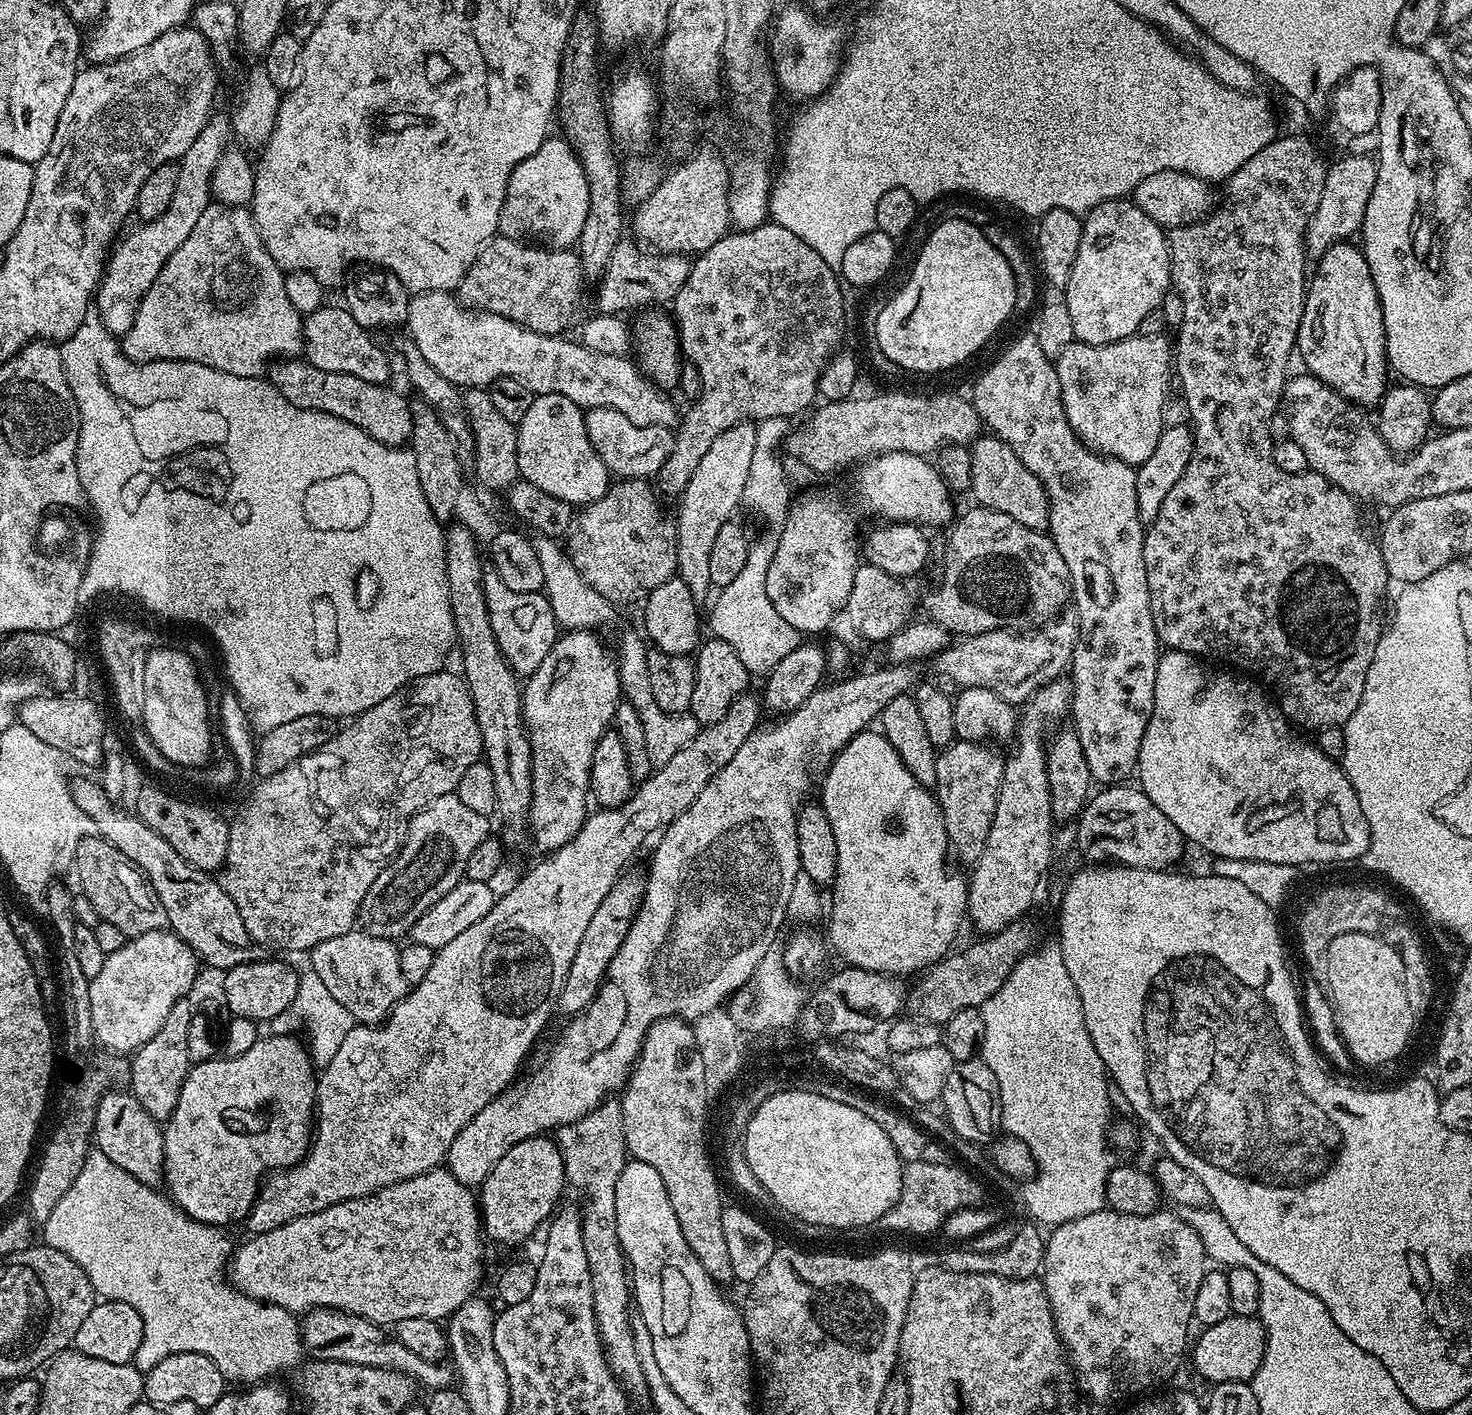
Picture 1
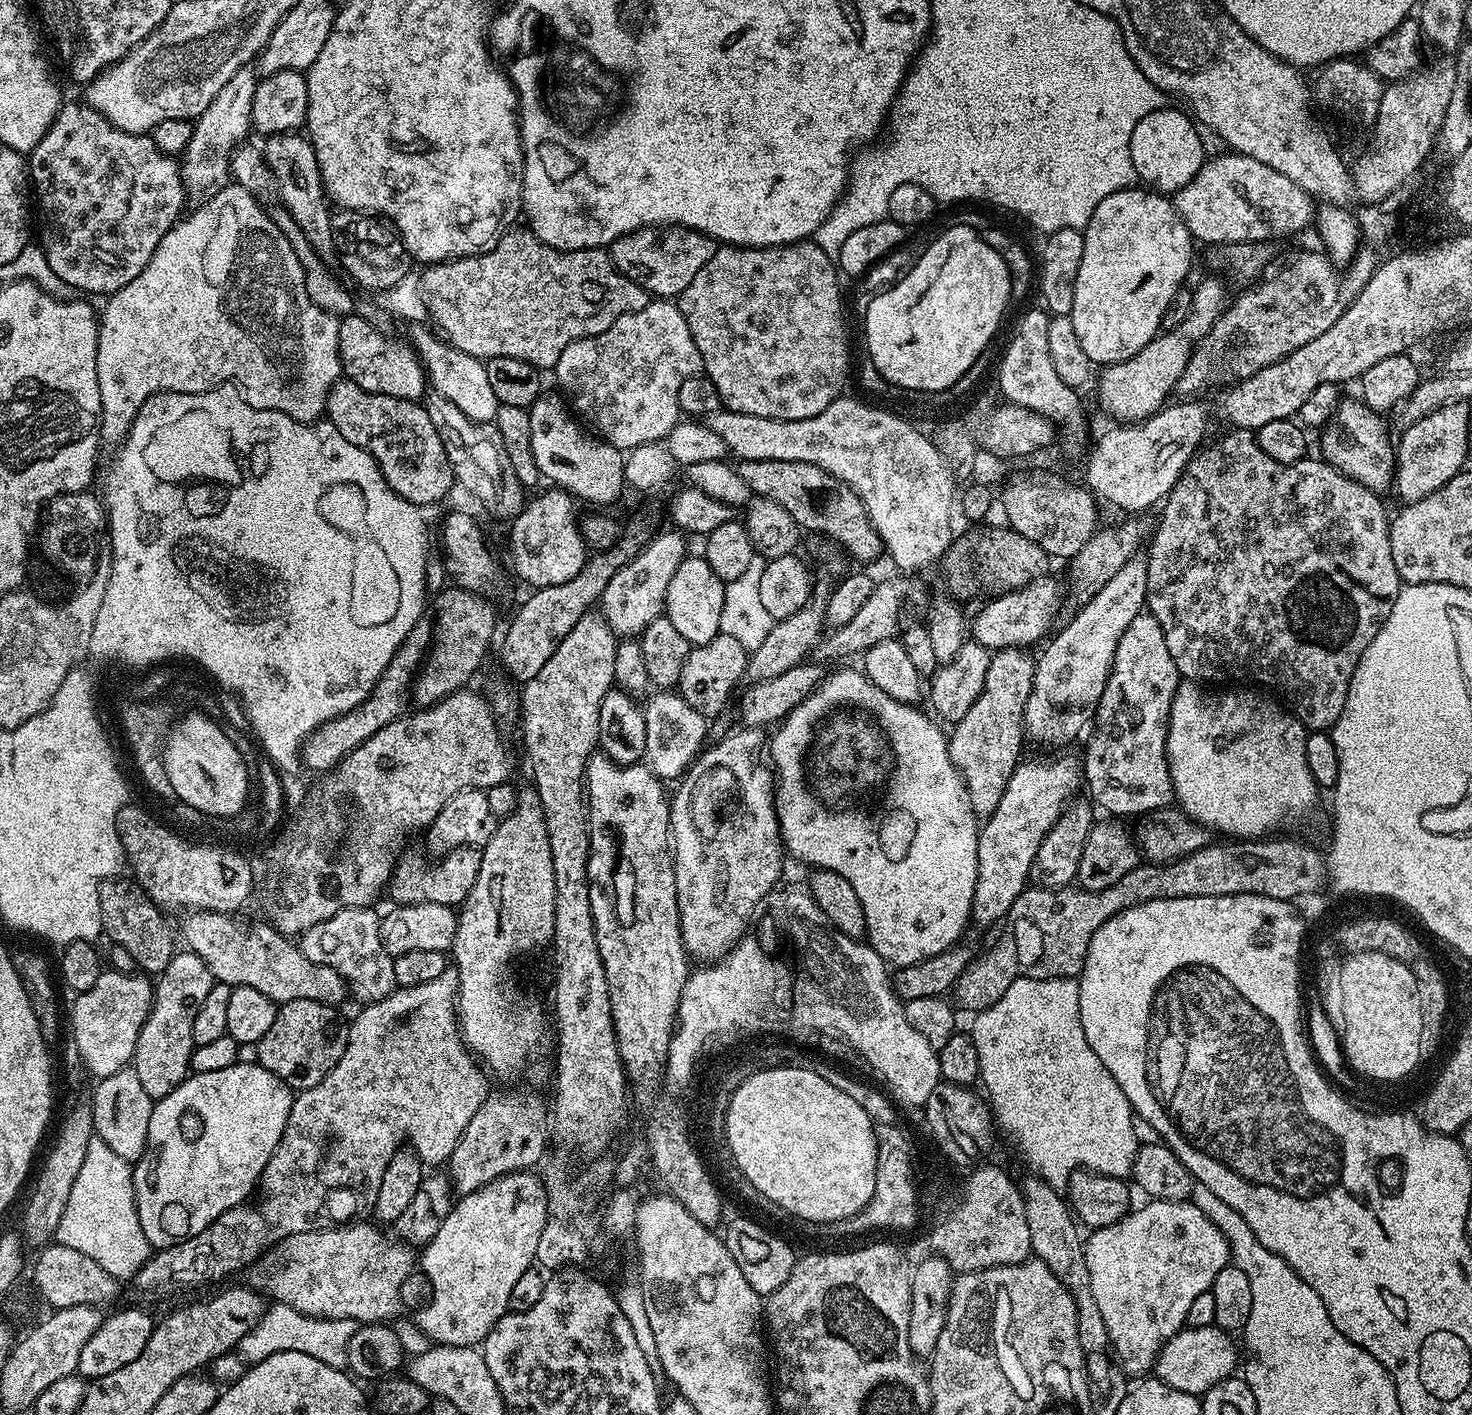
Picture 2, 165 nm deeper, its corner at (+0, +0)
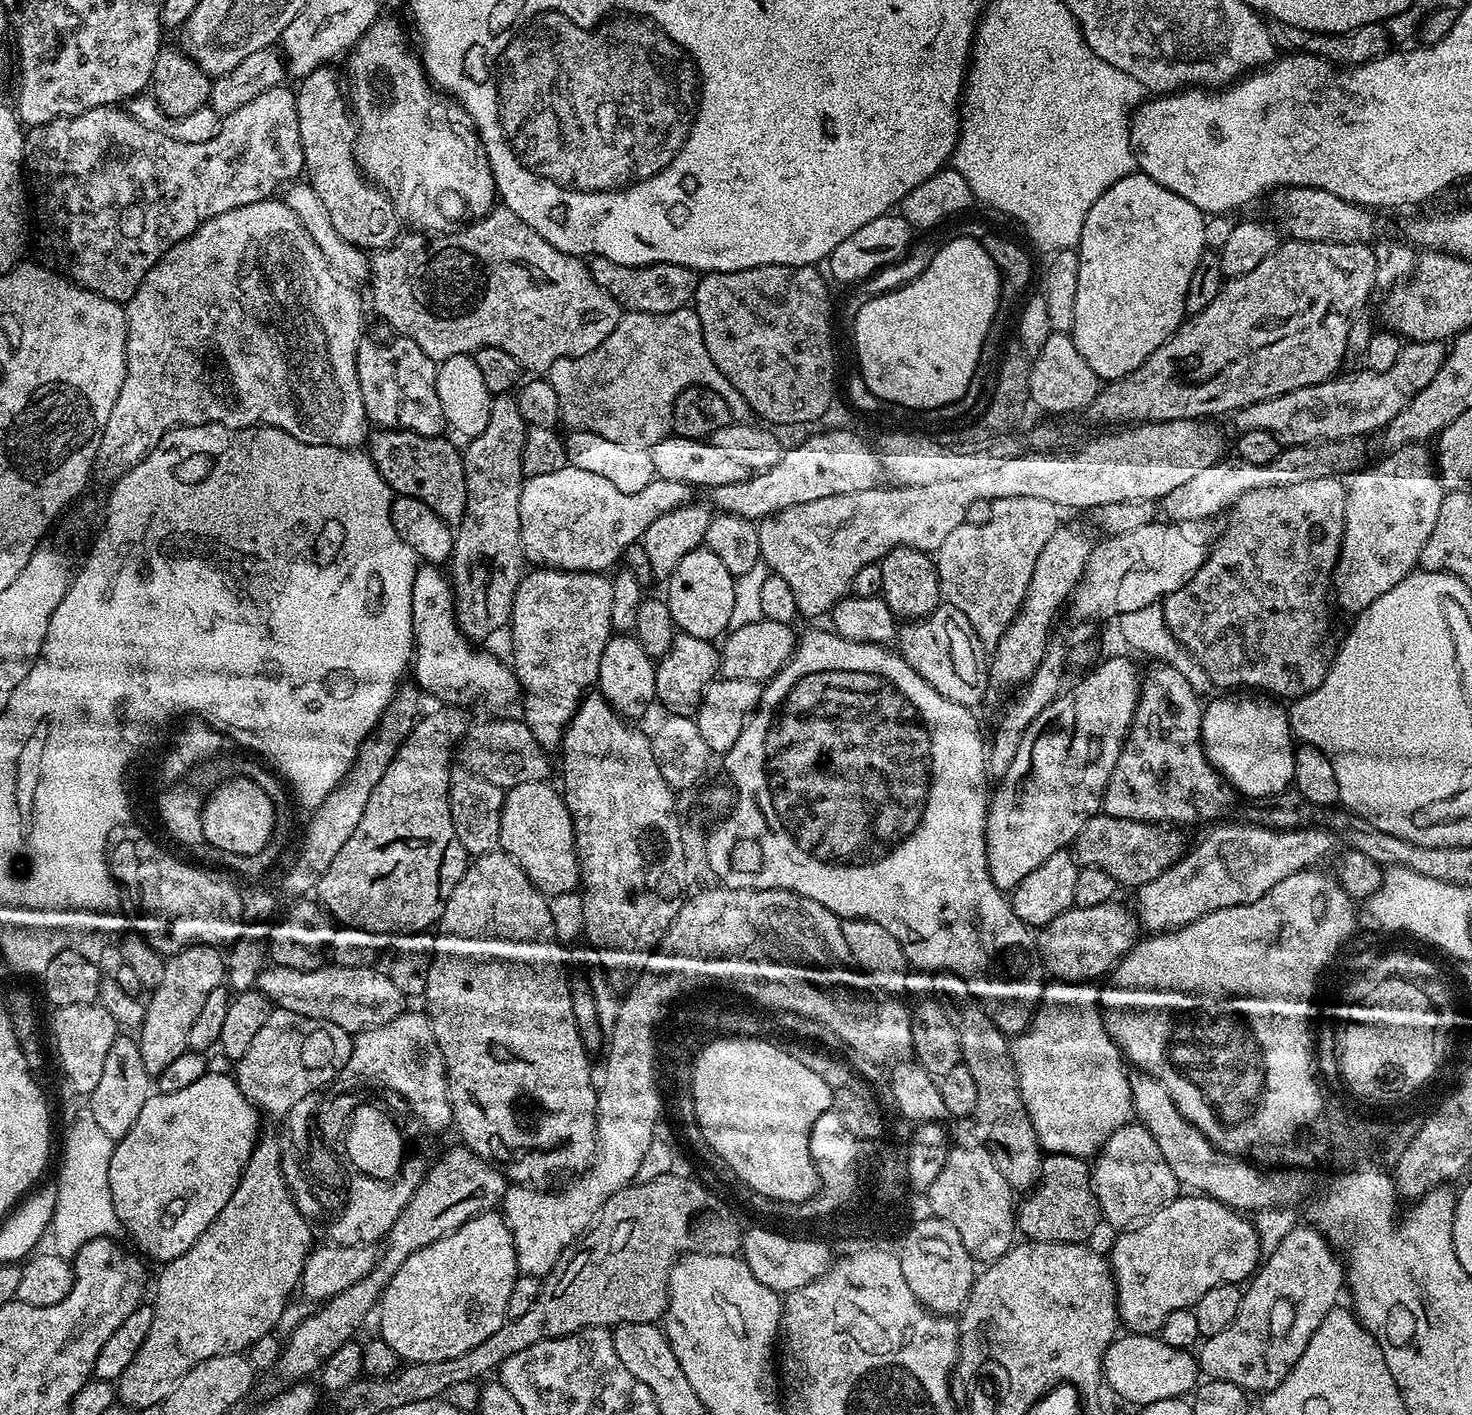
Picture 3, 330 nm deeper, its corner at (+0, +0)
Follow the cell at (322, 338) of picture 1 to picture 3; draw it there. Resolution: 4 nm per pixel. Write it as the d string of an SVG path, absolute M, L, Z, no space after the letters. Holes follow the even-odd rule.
M397 335L396 340L379 344L361 339L356 355L359 385L362 386L364 411L376 426L407 428L423 436L438 436L446 423L436 389L437 361L431 360L418 342Z

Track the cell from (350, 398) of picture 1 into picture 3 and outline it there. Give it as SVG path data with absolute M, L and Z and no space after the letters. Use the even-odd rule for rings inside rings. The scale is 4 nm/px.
M385 426L374 432L367 437L366 448L393 493L418 498L418 502L426 502L448 525L459 525L466 510L466 474L461 449L444 440L443 435L423 436L407 428Z

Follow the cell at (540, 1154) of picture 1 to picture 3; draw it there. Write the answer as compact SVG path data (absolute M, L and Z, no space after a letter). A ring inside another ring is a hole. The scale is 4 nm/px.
M493 1210L470 1218L470 1222L458 1230L410 1254L398 1267L379 1297L379 1339L384 1340L386 1346L390 1346L390 1350L408 1364L446 1362L450 1358L458 1358L458 1354L474 1350L474 1346L486 1342L490 1334L502 1327L508 1314L510 1290L514 1290L517 1275L516 1246L503 1215Z

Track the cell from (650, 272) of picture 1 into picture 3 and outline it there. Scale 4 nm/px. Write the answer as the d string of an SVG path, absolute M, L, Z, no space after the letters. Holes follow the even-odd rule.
M493 207L487 216L479 217L475 222L465 223L455 230L439 234L425 234L419 230L412 230L409 233L409 236L401 235L391 248L381 248L371 257L372 304L380 311L384 319L389 320L397 328L395 331L399 335L418 342L418 346L422 346L422 350L431 360L441 362L452 355L475 354L480 348L498 347L499 350L504 350L511 357L516 358L525 373L544 374L547 373L550 366L554 366L554 362L558 362L558 358L581 356L590 354L590 350L598 350L598 346L602 342L606 342L606 338L612 333L614 326L618 326L622 306L602 286L598 286L598 282L592 277L591 267L581 257L566 254L550 242L546 242L546 238L542 238L542 234L538 234L538 230L534 230L526 222L522 222L522 218L518 218L518 214L514 214L509 208Z

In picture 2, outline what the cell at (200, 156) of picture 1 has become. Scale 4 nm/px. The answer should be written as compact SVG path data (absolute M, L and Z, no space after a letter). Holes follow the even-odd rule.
M251 67L240 68L195 121L188 148L182 153L182 175L185 193L196 202L207 200L229 183L233 151L238 142L247 141L248 132L253 131L252 107L257 83L257 73Z

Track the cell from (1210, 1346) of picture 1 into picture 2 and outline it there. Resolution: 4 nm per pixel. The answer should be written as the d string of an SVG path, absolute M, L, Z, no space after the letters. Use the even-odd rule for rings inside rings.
M1183 1327L1158 1354L1154 1367L1155 1379L1166 1386L1174 1386L1174 1390L1182 1390L1197 1398L1203 1397L1210 1386L1218 1386L1218 1382L1227 1380L1238 1368L1238 1348L1232 1345L1233 1337L1218 1327L1190 1328Z

